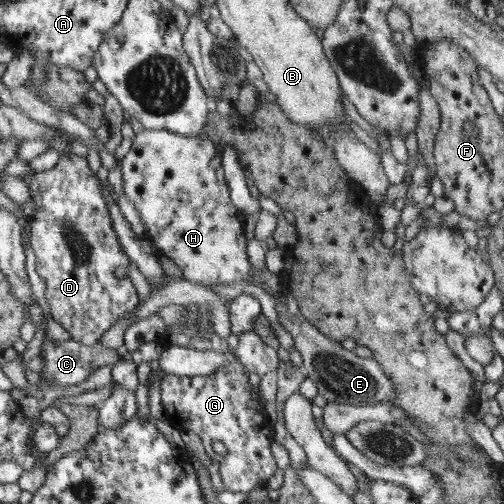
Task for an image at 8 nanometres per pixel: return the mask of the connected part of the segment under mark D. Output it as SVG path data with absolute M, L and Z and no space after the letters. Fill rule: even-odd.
M77 154L66 155L60 157L58 163L50 170L35 171L30 175L27 186L30 189L30 197L36 204L36 213L28 219L28 224L31 226L31 247L34 250L36 256L35 264L36 271L40 275L40 278L44 280L46 284L45 296L46 302L48 302L48 308L50 308L50 316L54 316L52 320L58 322L72 341L78 342L80 345L92 345L99 343L100 338L103 336L103 332L106 332L114 323L118 322L120 318L127 316L140 301L138 298L138 291L134 286L130 276L128 276L128 267L131 265L131 258L127 255L126 250L123 248L120 241L119 234L115 230L115 222L112 222L110 218L110 212L107 208L107 202L104 201L103 193L101 192L102 182L98 182L98 176L88 168L86 164L86 158Z

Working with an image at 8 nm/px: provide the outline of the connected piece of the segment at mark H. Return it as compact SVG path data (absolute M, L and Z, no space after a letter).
M145 130L133 137L132 147L130 151L125 155L121 161L122 165L122 180L124 193L126 198L130 199L136 210L140 213L140 218L144 224L146 230L146 236L153 244L160 255L167 256L176 263L176 266L183 272L183 277L190 282L196 284L202 284L210 286L212 284L232 284L238 280L248 280L254 275L252 270L252 262L248 258L248 252L246 252L246 238L242 234L242 220L240 220L240 214L236 210L236 206L230 202L230 196L228 196L228 186L224 184L224 172L222 172L222 166L220 166L220 154L208 154L212 148L210 148L212 140L208 137L184 137L173 134L169 131L156 132L154 130Z

